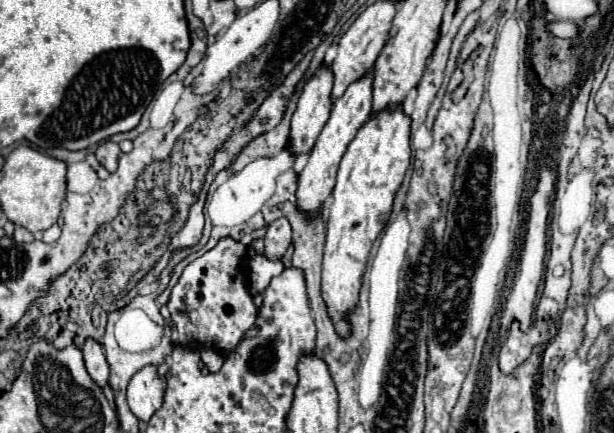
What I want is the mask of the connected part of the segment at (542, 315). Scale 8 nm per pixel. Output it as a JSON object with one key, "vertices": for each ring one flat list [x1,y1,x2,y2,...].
{"vertices":[[541,297,539,305,537,305,537,311,535,311,535,317,537,317,537,319,555,319,557,313,559,313,559,305,557,305,557,301]]}

